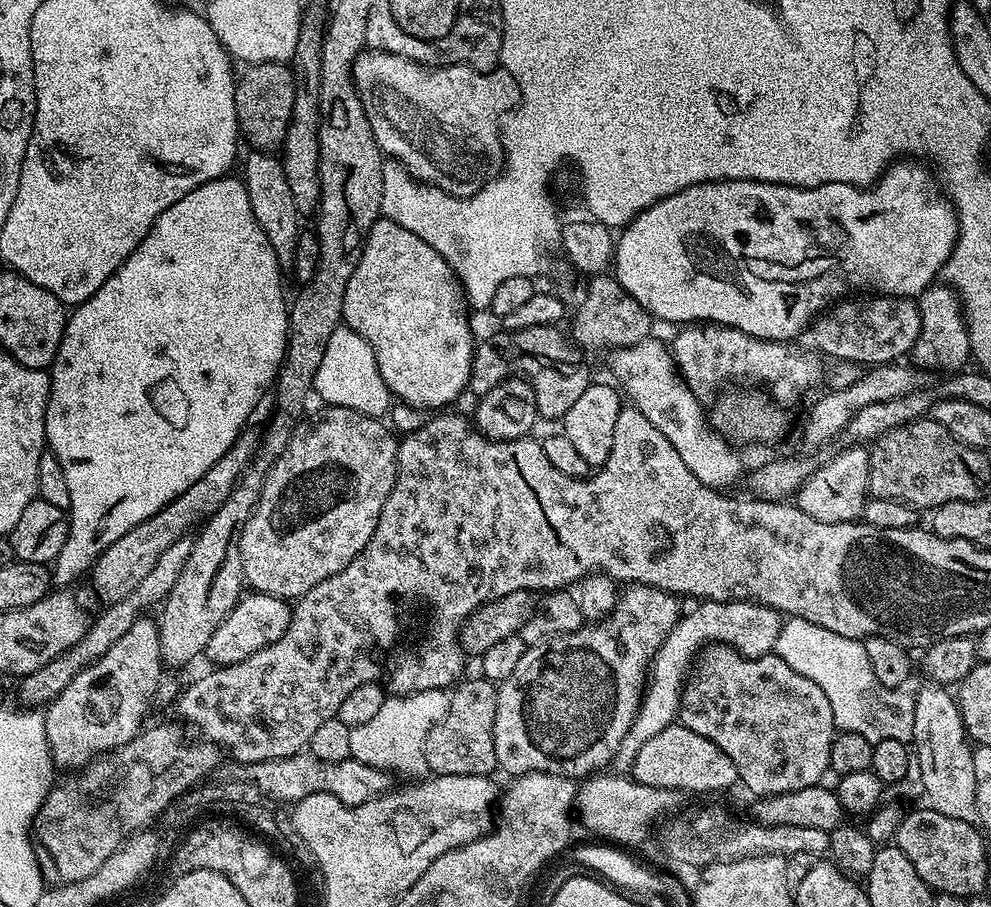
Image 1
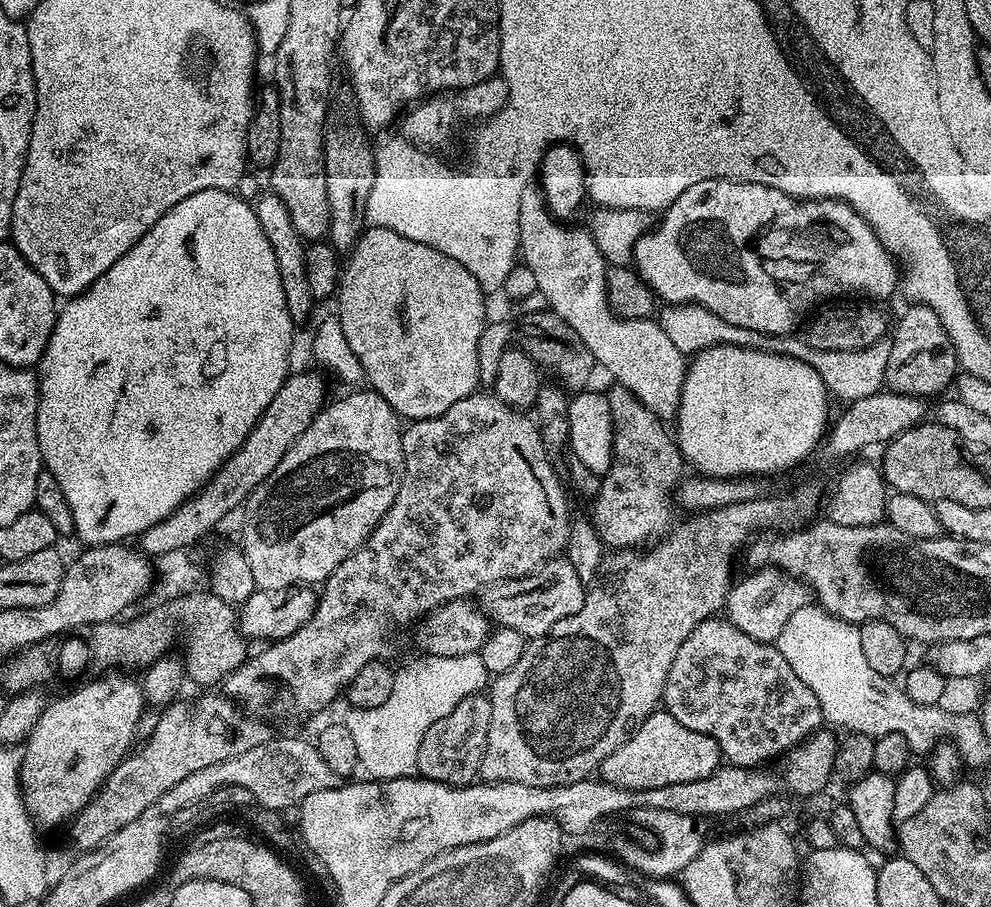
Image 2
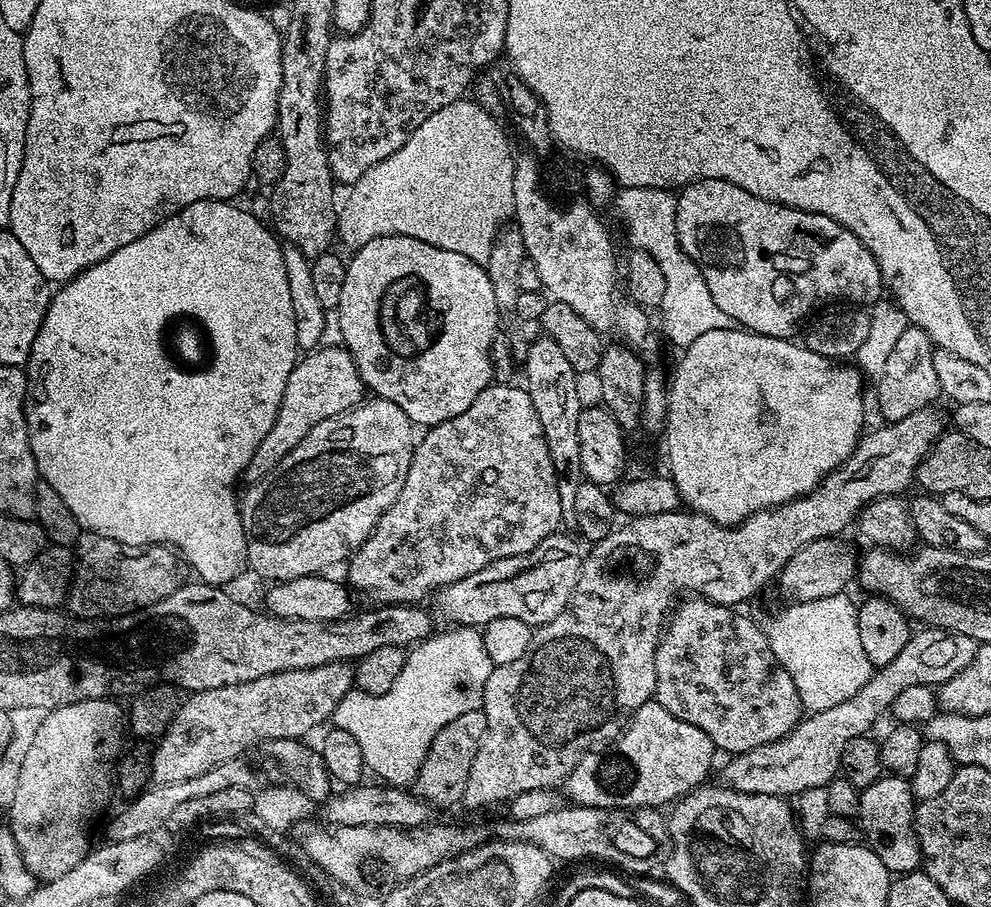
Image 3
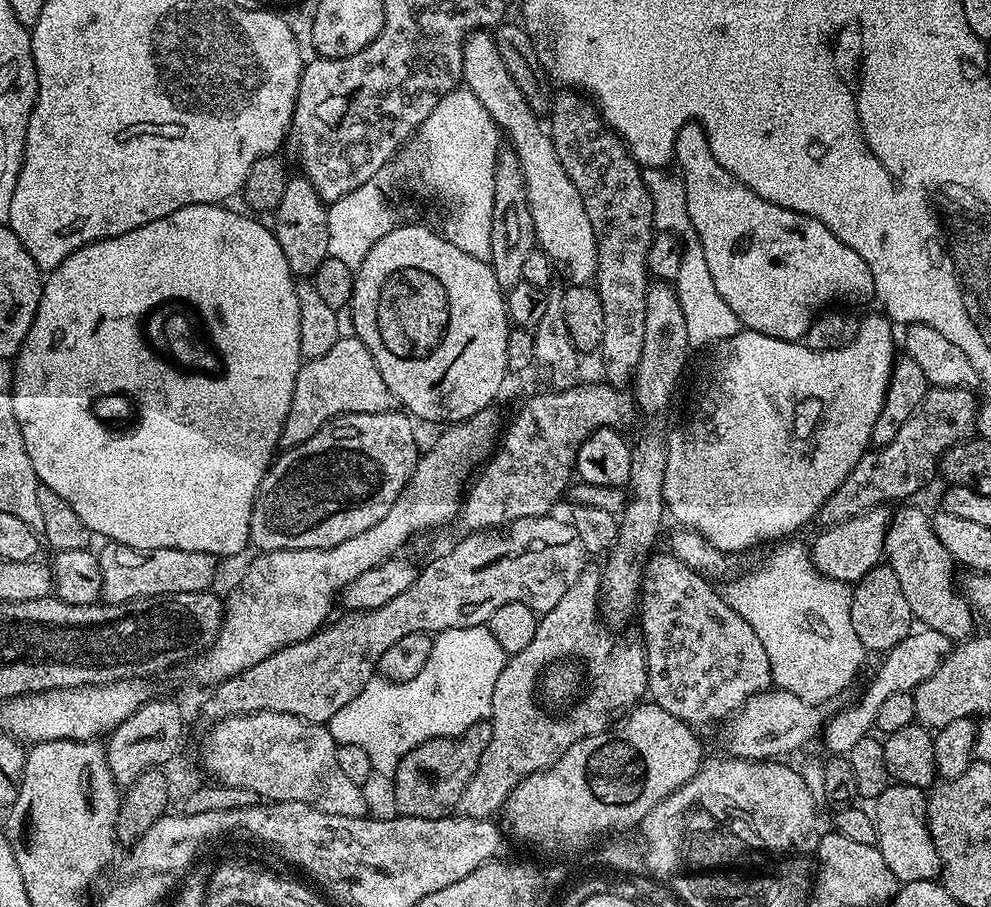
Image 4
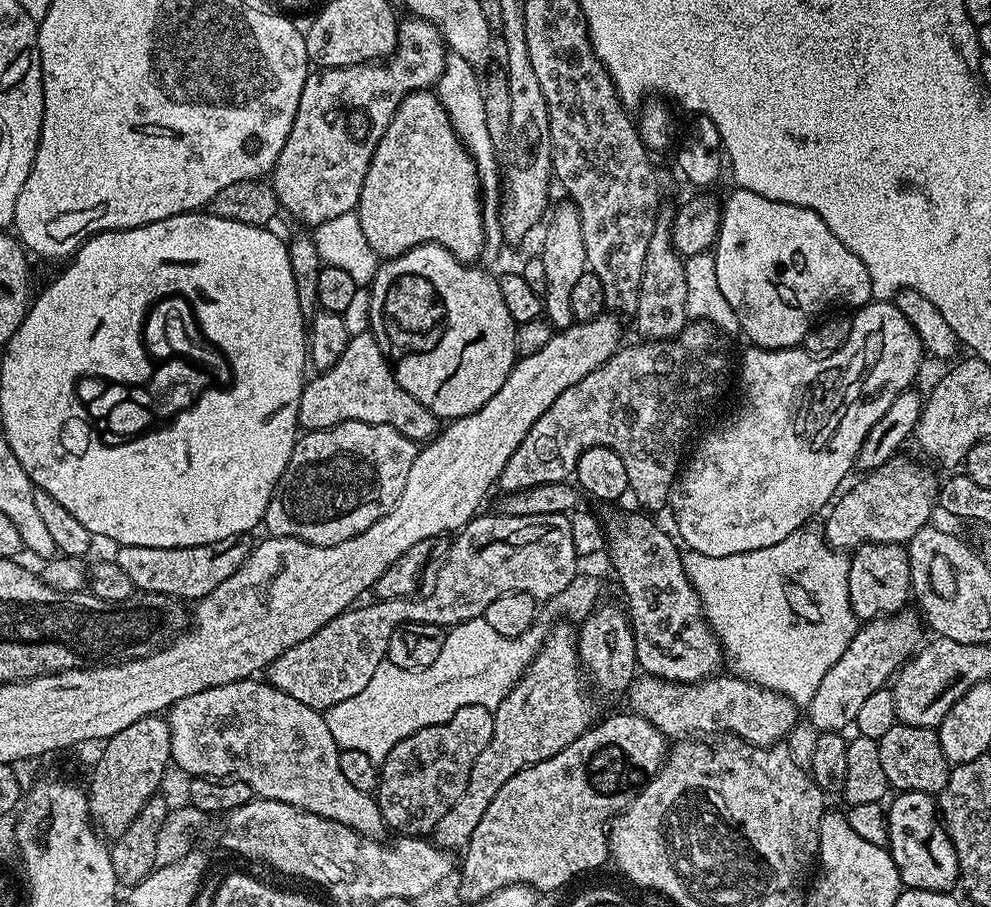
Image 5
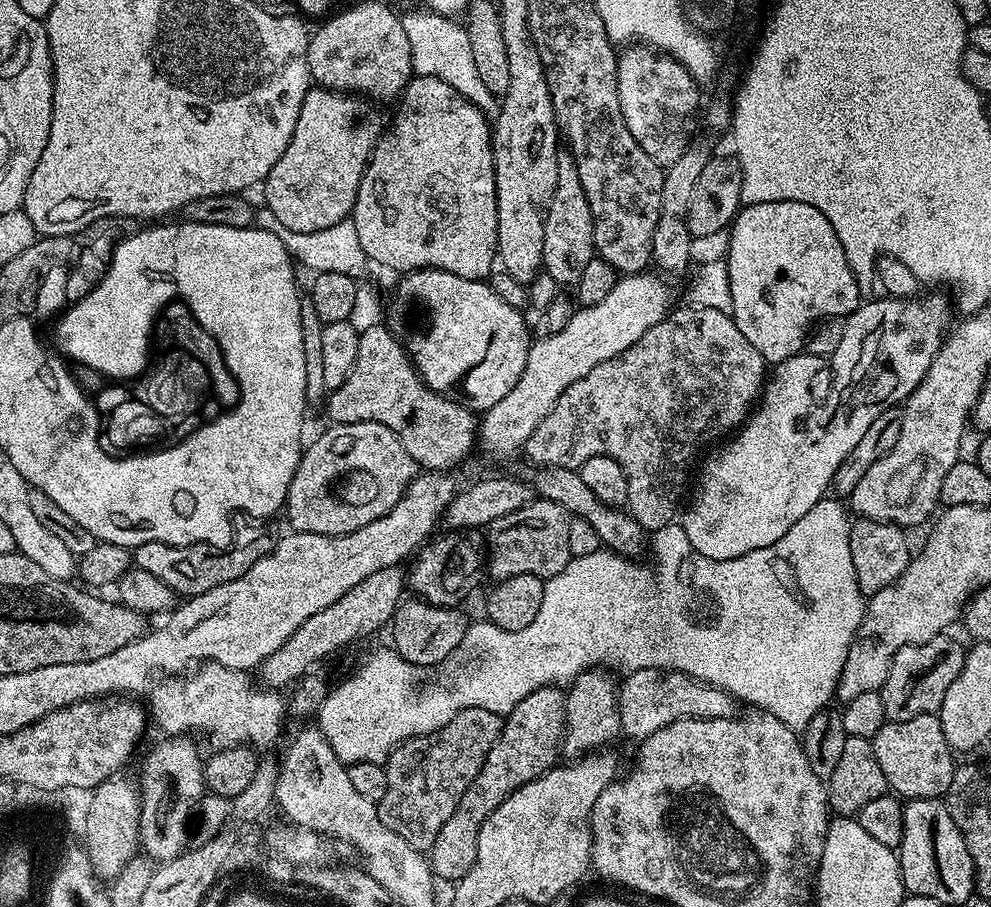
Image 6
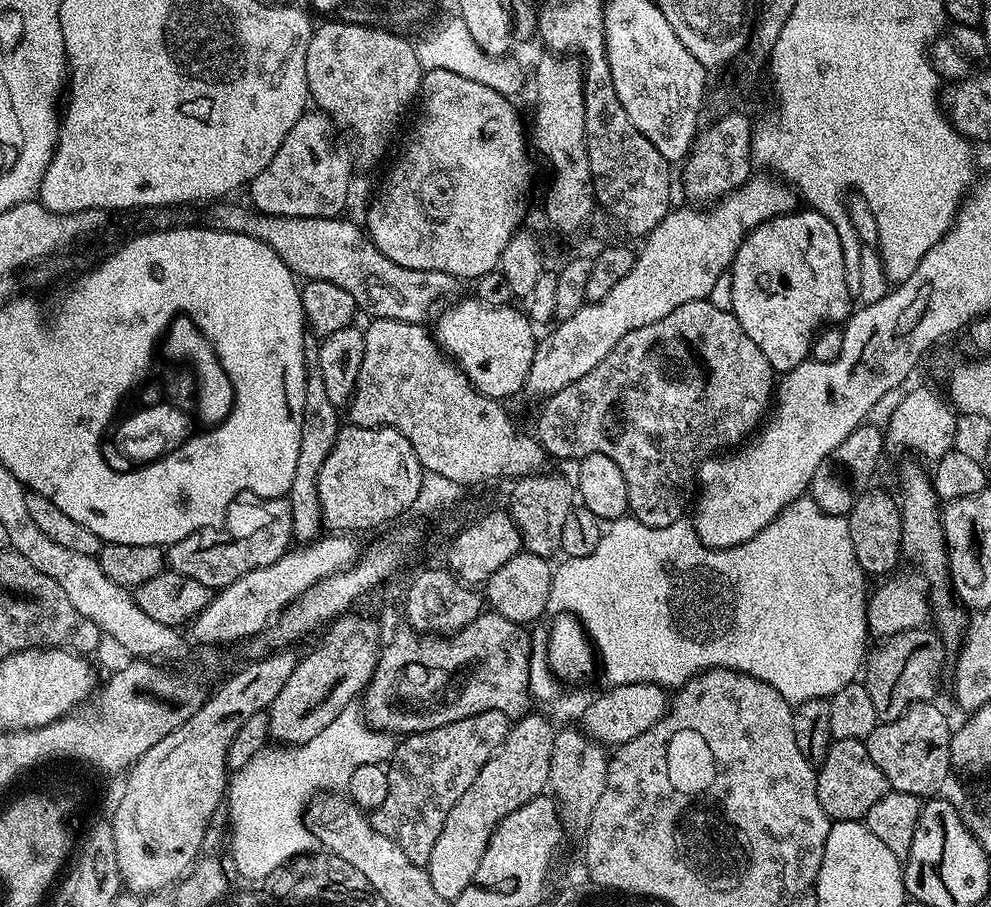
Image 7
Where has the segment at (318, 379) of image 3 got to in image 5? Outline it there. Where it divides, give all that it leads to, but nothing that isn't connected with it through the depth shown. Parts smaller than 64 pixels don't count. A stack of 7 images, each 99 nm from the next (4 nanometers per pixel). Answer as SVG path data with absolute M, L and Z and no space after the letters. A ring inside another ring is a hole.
M363 331L357 336L355 333L349 339L346 350L342 350L342 358L338 358L338 362L334 362L334 366L330 366L330 370L313 375L313 380L311 377L305 383L298 406L300 428L319 430L333 428L342 422L370 422L390 426L394 430L398 430L398 434L406 434L406 438L417 442L427 442L433 439L438 432L438 417L430 410L426 410L426 406L422 406L422 402L410 398L410 394L406 394L406 390L402 390L402 386L398 386L392 373L392 366L389 364L388 358L382 354L378 342L373 338L371 331Z

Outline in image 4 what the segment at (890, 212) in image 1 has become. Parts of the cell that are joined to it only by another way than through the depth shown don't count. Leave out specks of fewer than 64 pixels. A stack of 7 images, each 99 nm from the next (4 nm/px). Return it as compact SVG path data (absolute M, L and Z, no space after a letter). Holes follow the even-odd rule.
M693 122L682 126L682 130L676 135L674 160L675 163L680 163L678 172L683 179L684 189L686 190L688 223L691 231L693 233L696 231L695 239L700 243L706 254L706 262L710 265L710 275L714 277L714 286L718 286L718 294L722 294L722 298L726 298L726 306L730 306L730 310L734 310L734 314L740 319L741 325L747 331L761 332L770 338L778 338L779 340L799 341L806 334L806 330L811 326L821 309L831 305L828 304L831 300L845 300L848 304L864 304L868 299L871 301L875 297L874 278L870 274L870 266L866 266L864 259L853 248L846 246L846 242L842 242L829 228L822 226L820 220L815 220L813 216L807 216L801 212L778 206L769 200L764 200L758 194L754 194L754 190L750 190L742 182L738 182L738 178L734 178L734 174L725 170L718 162L718 158L714 158L714 154L710 150L708 135L705 134L702 125Z

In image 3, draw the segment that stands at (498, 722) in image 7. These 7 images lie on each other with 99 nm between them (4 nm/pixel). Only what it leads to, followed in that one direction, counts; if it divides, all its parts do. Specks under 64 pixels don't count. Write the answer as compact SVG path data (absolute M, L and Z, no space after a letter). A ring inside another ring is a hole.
M483 710L467 712L454 722L450 722L434 738L428 757L422 762L414 781L415 795L425 804L457 804L464 799L466 778L470 778L470 766L474 766L474 754L478 754L478 746L482 746L482 738L486 734L486 714Z

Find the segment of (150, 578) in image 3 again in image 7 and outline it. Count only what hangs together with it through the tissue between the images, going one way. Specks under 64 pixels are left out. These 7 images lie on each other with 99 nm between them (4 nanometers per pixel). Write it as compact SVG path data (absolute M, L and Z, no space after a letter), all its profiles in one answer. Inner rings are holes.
M245 494L236 497L226 510L222 528L228 531L228 537L221 544L212 544L208 537L211 535L202 531L167 545L167 567L186 578L194 578L194 582L202 582L202 586L219 590L238 582L238 578L250 574L250 570L278 562L278 558L282 558L294 540L292 511L287 499L282 496L262 498Z

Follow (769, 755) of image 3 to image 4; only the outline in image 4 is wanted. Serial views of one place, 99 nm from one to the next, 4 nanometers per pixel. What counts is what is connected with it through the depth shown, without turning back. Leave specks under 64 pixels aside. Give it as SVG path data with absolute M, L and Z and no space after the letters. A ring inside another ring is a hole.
M921 627L919 630L909 632L906 638L902 638L902 642L898 642L898 646L883 653L881 660L884 661L881 662L880 669L873 674L872 681L865 686L864 693L849 708L842 709L837 716L835 713L825 723L822 729L822 741L824 740L825 746L829 748L827 751L832 754L848 753L861 738L873 731L878 706L882 706L882 702L890 698L890 694L912 692L930 674L934 674L934 670L945 660L953 647L954 642L946 638L946 634Z

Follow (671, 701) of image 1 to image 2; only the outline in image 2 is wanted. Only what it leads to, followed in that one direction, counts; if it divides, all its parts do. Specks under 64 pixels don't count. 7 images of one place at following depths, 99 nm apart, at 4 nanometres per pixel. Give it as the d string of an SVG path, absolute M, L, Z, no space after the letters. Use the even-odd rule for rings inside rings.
M771 566L749 571L745 580L737 579L728 592L728 600L724 603L723 611L726 618L734 626L741 628L750 638L770 644L782 634L782 626L790 622L790 617L800 608L810 604L810 589L803 580L780 571Z

